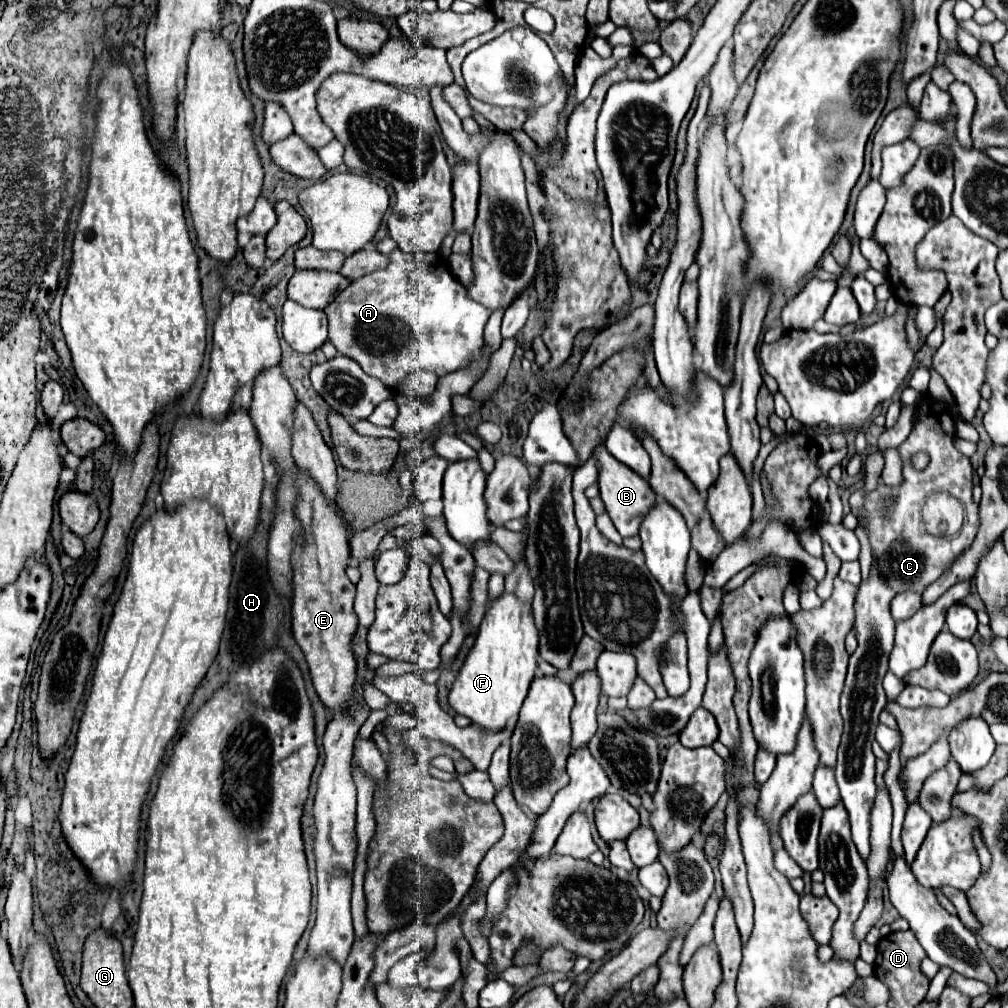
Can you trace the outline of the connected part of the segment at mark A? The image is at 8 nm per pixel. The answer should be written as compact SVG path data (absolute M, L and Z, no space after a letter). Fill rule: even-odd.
M393 250L389 254L387 268L353 280L345 292L339 292L339 296L325 308L325 314L333 346L341 354L359 362L363 372L379 378L387 388L397 390L399 380L413 370L433 370L437 376L443 376L477 358L483 346L483 328L491 312L483 304L467 298L465 286L451 274L447 260L439 254L405 254L401 250Z

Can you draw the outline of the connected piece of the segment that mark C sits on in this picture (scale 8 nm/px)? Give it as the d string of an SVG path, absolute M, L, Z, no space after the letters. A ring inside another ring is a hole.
M923 394L921 402L917 404L915 424L909 438L897 448L901 462L903 462L903 484L899 486L881 486L877 492L865 494L861 508L851 508L851 514L857 516L859 526L867 530L867 538L873 550L873 558L883 582L899 592L919 592L933 584L951 564L971 548L975 540L975 532L979 530L979 506L973 500L973 468L967 456L963 456L953 446L955 442L955 420L949 408L943 402L933 400L929 394ZM913 452L927 452L931 462L925 470L915 470L911 466ZM931 490L943 490L955 496L965 508L965 520L959 532L947 536L933 536L927 532L925 522L921 520L921 504L931 494ZM893 496L895 506L893 510L883 516L881 502L883 498Z

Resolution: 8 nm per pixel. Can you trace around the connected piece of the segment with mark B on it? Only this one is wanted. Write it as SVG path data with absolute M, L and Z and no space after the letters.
M599 444L593 454L595 454L595 460L599 464L599 480L597 482L599 482L601 500L605 504L607 514L611 516L611 520L621 536L635 536L643 514L649 508L653 508L653 504L655 504L655 492L639 474L635 474L629 466L623 466L619 460L615 460L607 452L607 448L603 448L603 444Z

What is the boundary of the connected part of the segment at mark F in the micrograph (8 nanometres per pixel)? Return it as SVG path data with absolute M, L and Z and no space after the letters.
M503 592L487 608L475 644L453 682L449 692L451 708L457 714L467 716L485 732L499 732L509 724L509 720L517 720L519 708L535 676L537 642L539 636L533 624L531 608L521 604L513 594Z

